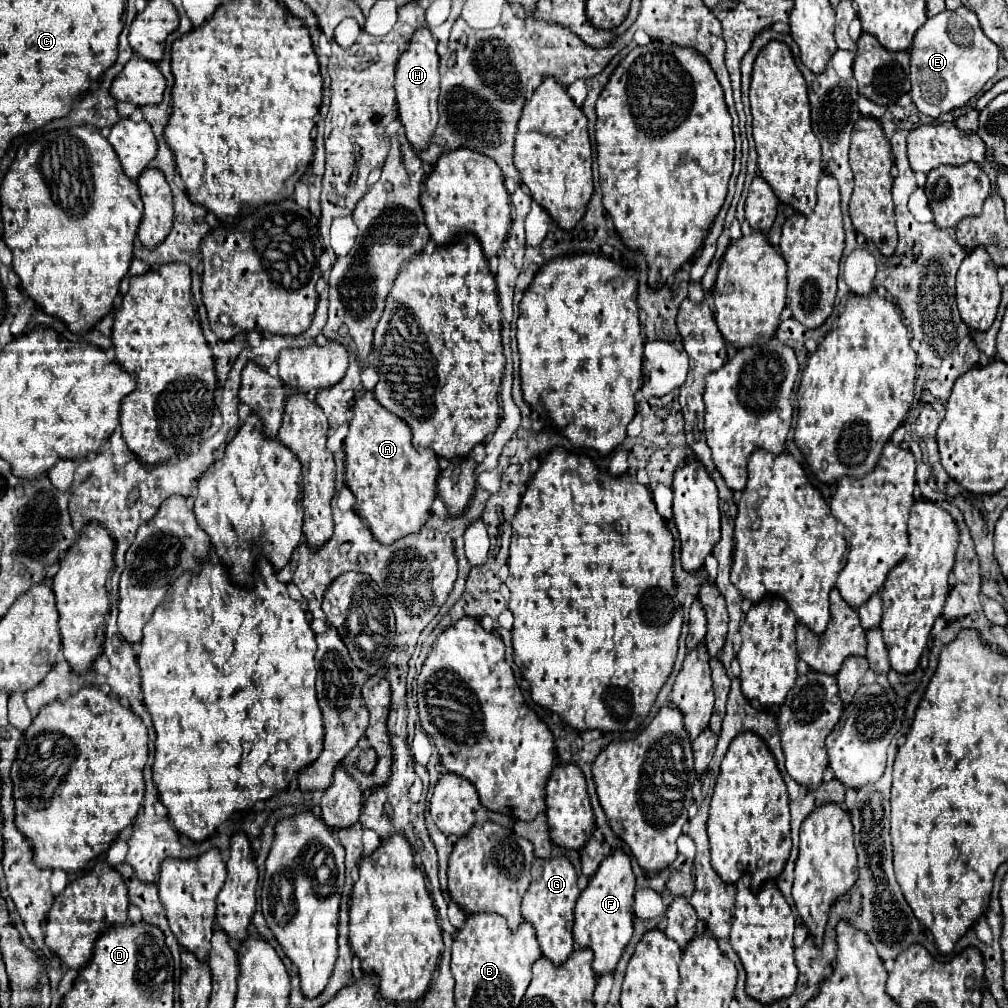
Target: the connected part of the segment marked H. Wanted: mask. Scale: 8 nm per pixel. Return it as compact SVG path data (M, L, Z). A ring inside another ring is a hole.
M429 28L415 30L409 40L407 50L399 56L395 68L395 90L399 116L405 126L405 134L415 150L423 150L429 144L429 136L433 134L439 114L437 114L437 96L439 96L439 54L437 40L429 32Z

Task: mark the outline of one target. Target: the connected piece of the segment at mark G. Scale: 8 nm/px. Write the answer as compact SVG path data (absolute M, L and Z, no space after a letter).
M563 854L545 860L537 858L535 866L531 866L531 884L521 900L521 914L535 926L543 956L555 964L565 962L573 952L573 908L579 892L575 866Z

